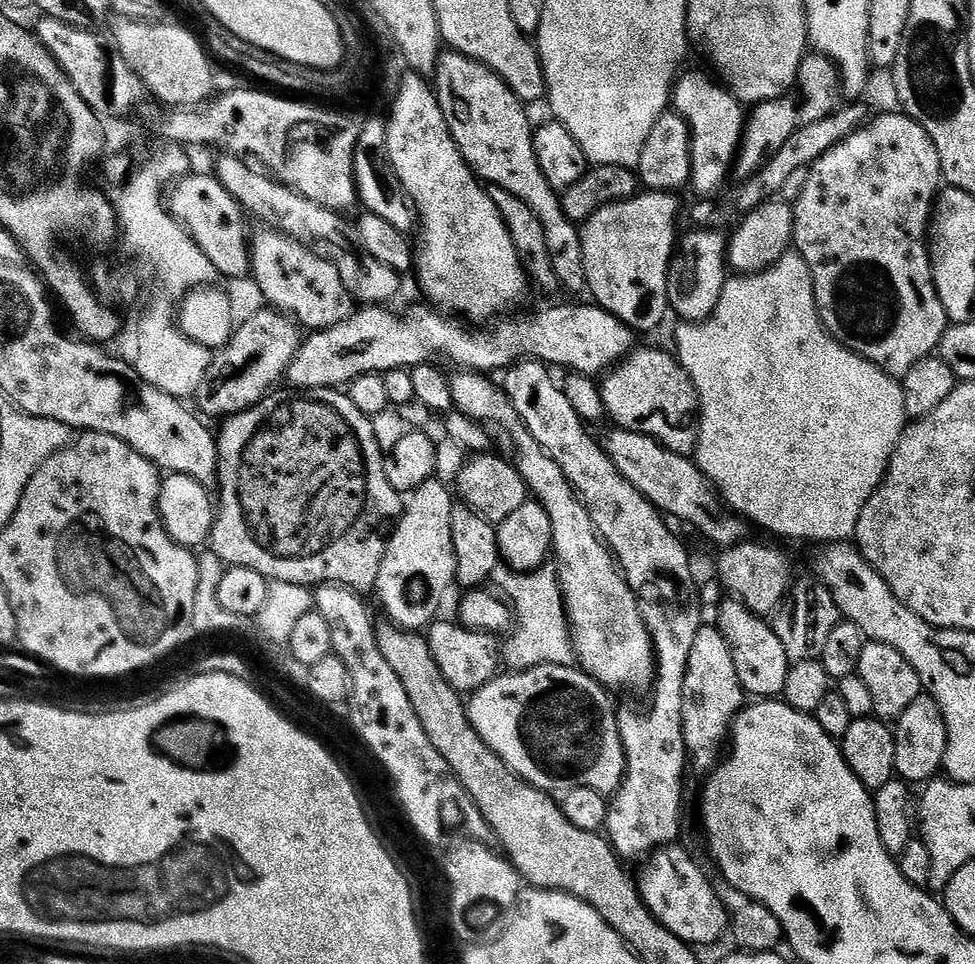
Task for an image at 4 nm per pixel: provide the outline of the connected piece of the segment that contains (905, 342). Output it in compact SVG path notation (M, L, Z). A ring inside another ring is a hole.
M903 111L884 112L881 116L873 115L854 134L850 134L838 146L826 150L818 162L807 169L803 177L804 185L800 188L800 197L794 200L792 213L794 214L794 241L795 251L810 266L812 285L814 286L814 298L818 306L820 320L824 323L824 329L839 344L846 345L851 352L857 352L862 358L866 358L871 364L876 364L888 376L902 378L914 366L914 362L922 362L922 358L933 355L940 347L942 334L950 323L946 310L938 298L936 283L932 277L932 253L930 251L930 225L934 205L942 191L942 177L940 175L940 159L938 158L938 146L922 130L914 118L910 118Z

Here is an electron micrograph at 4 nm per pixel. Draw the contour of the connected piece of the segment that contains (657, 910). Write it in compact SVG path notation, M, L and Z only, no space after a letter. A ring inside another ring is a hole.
M681 846L658 848L647 857L644 869L638 875L638 891L645 906L682 942L693 946L716 944L730 928L730 912L716 897L712 880L700 869L700 864Z

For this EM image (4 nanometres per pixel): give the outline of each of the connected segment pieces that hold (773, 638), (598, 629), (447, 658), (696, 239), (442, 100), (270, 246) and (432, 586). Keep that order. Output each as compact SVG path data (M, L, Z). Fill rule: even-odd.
M728 598L720 608L718 627L730 646L730 654L738 670L738 682L742 682L745 693L752 698L779 697L786 686L790 667L786 650L782 650L782 642L778 642L775 627L764 620L767 619L761 613L751 612L741 600L735 598Z
M467 370L453 371L450 379L455 411L488 426L500 424L501 430L516 447L514 463L518 474L526 482L536 503L550 514L552 552L554 560L556 556L555 563L559 565L560 589L564 595L564 609L568 612L568 630L572 633L579 667L587 676L593 676L605 686L647 693L656 682L656 652L640 613L640 603L636 601L632 587L624 580L615 556L596 532L576 489L568 486L564 493L560 493L560 484L564 480L562 466L558 466L558 462L551 460L542 446L534 442L534 434L530 434L518 418L503 387L496 385L495 388L487 375Z
M443 618L437 619L435 623L427 629L426 639L430 646L430 654L434 654L434 662L438 662L438 670L442 670L442 678L454 690L461 694L471 694L476 692L482 686L486 686L492 679L498 675L502 668L502 644L493 633L480 632L476 628L467 628L465 624L453 622Z
M704 226L699 230L692 230L688 237L681 239L679 241L678 247L674 253L674 259L670 269L670 308L673 313L677 312L681 317L679 318L684 322L703 322L709 320L710 317L714 314L714 310L718 306L718 298L722 298L722 290L724 289L724 283L726 283L730 278L730 269L728 267L728 242L729 237L727 235L723 236L722 233L716 232L720 230L713 230L711 227Z
M451 50L440 53L434 91L450 126L450 134L468 167L481 181L502 190L510 190L514 198L522 198L522 202L534 210L538 222L542 222L544 227L550 262L554 265L554 274L558 274L561 289L565 293L583 293L588 283L586 258L582 258L580 228L566 211L561 193L556 192L550 182L546 182L546 174L542 174L542 166L538 166L532 145L534 124L528 121L529 109L510 91L506 82L502 82L497 72L491 72L485 64Z
M267 226L253 231L251 279L256 279L260 292L271 307L293 317L301 329L329 328L354 311L354 297L342 282L340 273L315 247L309 246L284 232ZM317 252L317 253L316 253ZM353 304L353 305L352 305Z
M440 478L427 480L411 493L404 515L388 540L374 592L380 595L380 604L388 615L385 617L408 632L427 629L437 619L444 595L456 584L454 538L450 534L453 503L454 496Z

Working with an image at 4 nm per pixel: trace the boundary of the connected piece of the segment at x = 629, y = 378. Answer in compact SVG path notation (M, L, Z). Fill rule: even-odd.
M639 348L603 377L600 393L607 419L617 428L654 438L674 454L691 457L700 442L700 396L694 382L671 351Z

